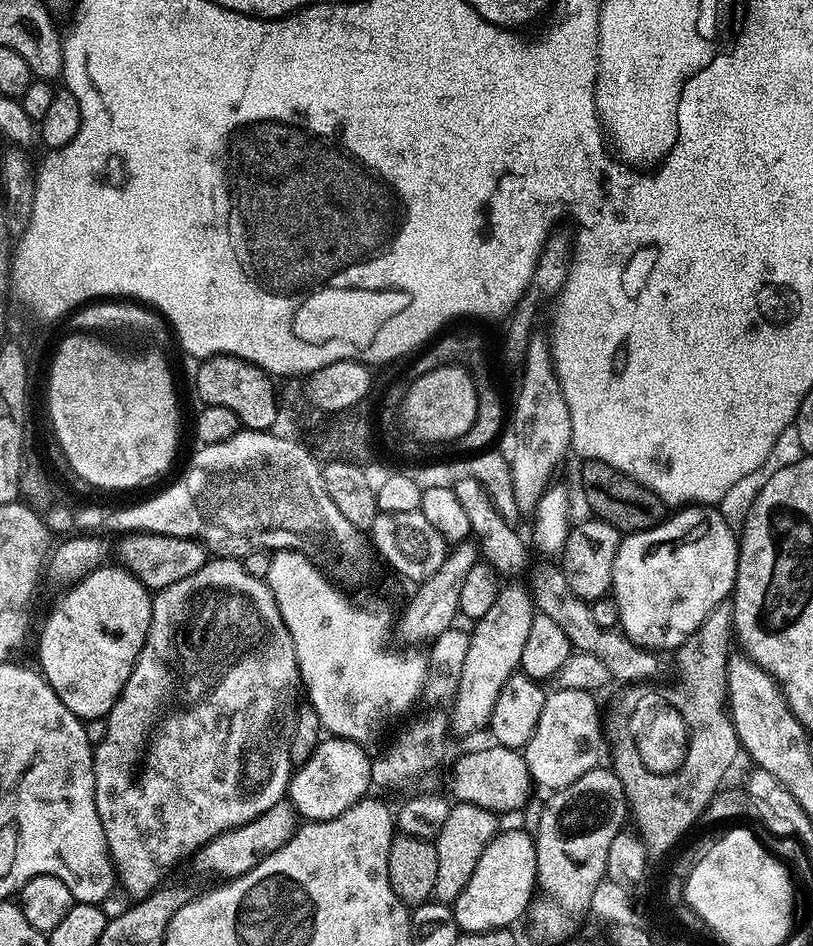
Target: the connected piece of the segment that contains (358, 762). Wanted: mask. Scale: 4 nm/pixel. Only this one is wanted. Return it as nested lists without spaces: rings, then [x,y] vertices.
[[[324,738],[309,760],[293,771],[286,796],[305,821],[332,820],[369,795],[368,787],[374,784],[373,757],[364,748],[355,740]]]

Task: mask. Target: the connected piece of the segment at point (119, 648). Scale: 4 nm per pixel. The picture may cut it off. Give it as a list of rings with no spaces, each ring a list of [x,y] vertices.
[[[101,566],[71,585],[40,632],[40,664],[48,685],[81,720],[107,717],[126,686],[152,621],[153,593],[127,567]]]

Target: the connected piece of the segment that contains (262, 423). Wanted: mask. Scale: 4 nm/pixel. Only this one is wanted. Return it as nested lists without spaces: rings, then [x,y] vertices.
[[[210,356],[207,360],[199,361],[200,369],[196,372],[196,392],[200,395],[200,404],[210,407],[224,406],[232,410],[240,419],[241,425],[248,430],[268,430],[275,422],[278,401],[273,377],[263,372],[257,364],[246,362],[237,356]]]

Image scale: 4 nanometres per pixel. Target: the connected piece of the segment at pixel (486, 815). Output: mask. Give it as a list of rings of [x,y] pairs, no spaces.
[[[456,802],[449,807],[446,822],[434,837],[438,854],[438,878],[434,878],[432,895],[439,903],[451,905],[458,894],[462,894],[466,882],[470,882],[470,874],[474,874],[474,866],[478,866],[478,858],[482,858],[482,850],[486,850],[486,846],[496,837],[496,820],[497,813],[477,804]]]

